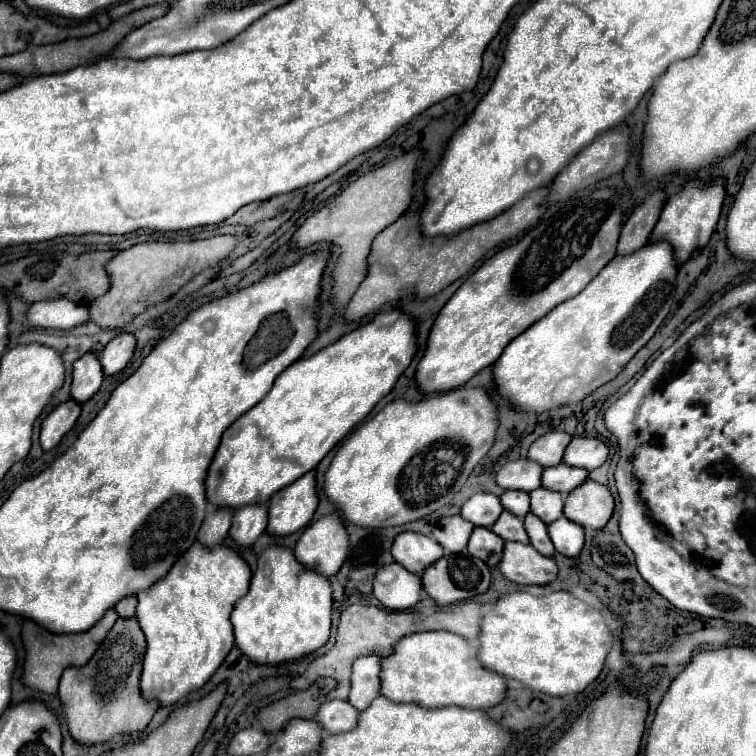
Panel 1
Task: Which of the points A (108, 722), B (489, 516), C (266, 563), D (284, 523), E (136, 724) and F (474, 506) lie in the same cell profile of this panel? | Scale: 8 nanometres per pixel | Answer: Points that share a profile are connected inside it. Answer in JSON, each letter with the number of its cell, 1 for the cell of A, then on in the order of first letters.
{"A":1,"B":2,"C":3,"D":4,"E":1,"F":2}

